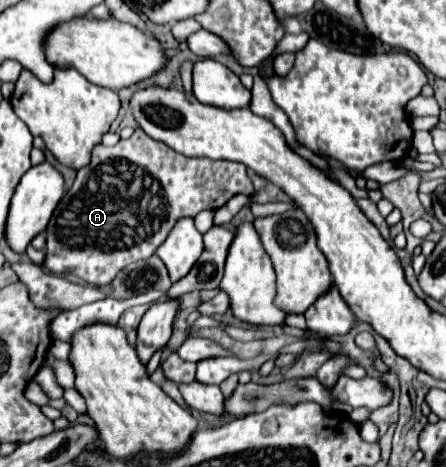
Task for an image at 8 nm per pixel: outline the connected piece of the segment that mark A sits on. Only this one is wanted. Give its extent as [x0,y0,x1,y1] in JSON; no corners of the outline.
[46,128,254,286]

